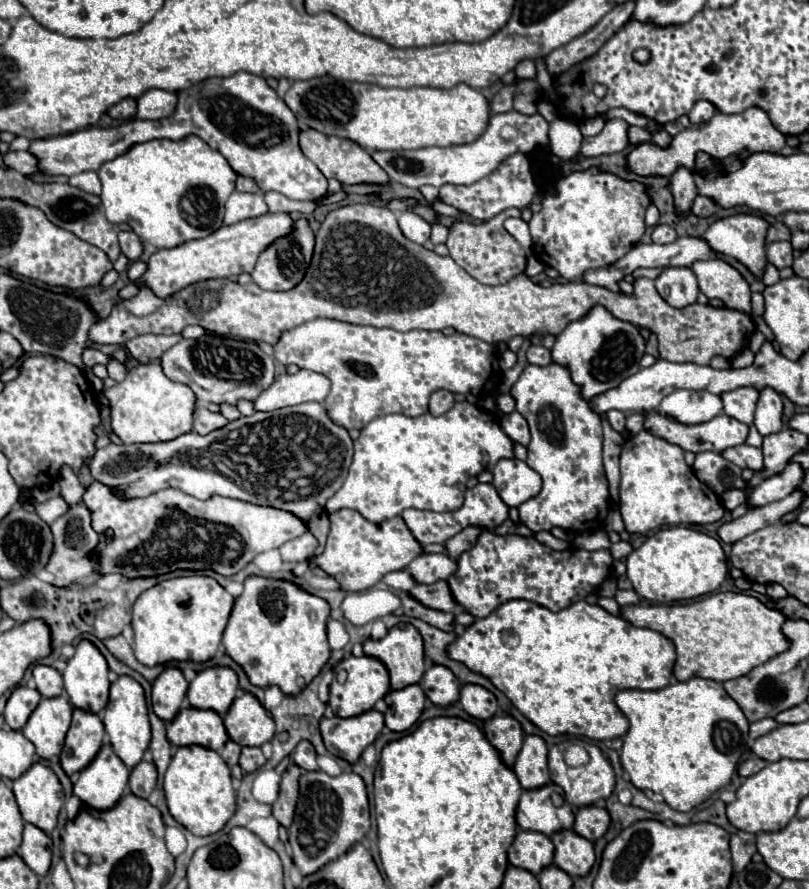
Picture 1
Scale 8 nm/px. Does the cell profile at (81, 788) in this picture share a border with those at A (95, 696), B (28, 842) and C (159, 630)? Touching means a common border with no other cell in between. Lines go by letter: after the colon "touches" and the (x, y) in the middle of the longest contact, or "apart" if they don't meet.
A: apart
B: apart
C: apart

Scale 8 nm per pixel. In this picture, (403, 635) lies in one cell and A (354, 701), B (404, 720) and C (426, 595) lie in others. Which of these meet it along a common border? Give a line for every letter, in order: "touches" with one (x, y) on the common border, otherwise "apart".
A: touches (384, 665)
B: touches (404, 686)
C: apart

